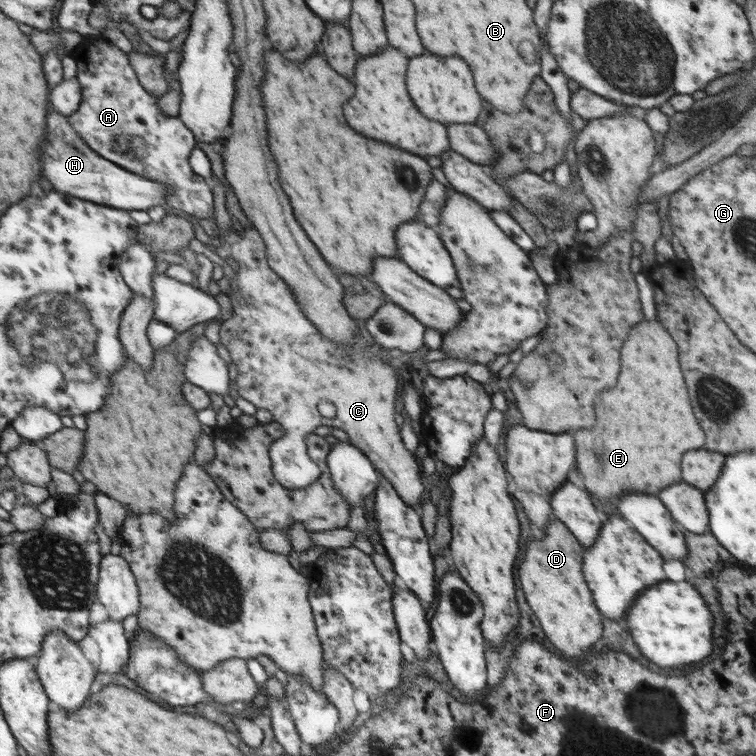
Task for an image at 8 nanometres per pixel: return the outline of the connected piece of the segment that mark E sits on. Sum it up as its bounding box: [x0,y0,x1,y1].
[573,319,705,500]

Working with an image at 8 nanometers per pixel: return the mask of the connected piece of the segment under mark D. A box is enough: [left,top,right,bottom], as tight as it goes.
[517,519,601,656]

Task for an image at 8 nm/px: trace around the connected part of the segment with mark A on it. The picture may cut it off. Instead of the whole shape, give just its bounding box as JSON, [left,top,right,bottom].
[69,35,213,219]

